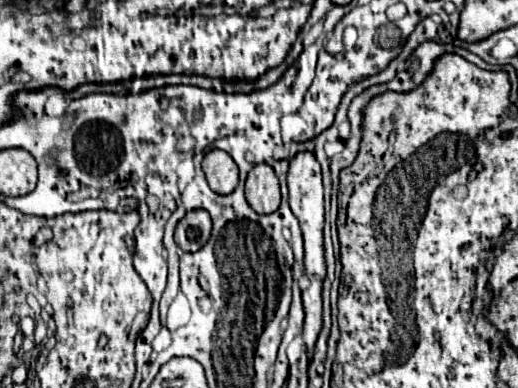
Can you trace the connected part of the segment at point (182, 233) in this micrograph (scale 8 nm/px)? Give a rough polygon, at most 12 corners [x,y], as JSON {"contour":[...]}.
{"contour":[[205,209],[187,211],[177,223],[175,243],[199,251],[211,235]]}

